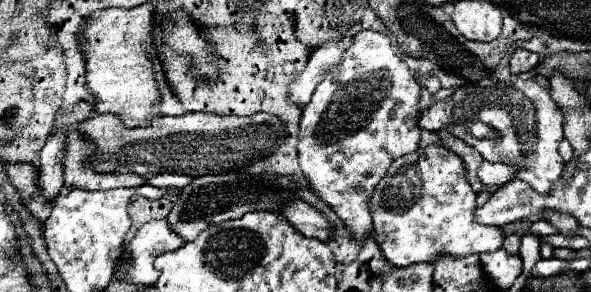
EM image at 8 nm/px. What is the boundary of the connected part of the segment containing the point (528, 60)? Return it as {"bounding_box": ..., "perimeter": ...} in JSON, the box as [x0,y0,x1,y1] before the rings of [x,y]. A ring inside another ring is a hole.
{"bounding_box":[510,49,540,75],"perimeter":[[[516,49],[510,57],[510,71],[514,75],[520,75],[520,73],[534,73],[536,65],[540,63],[540,57],[536,53],[530,53],[526,49]]]}

